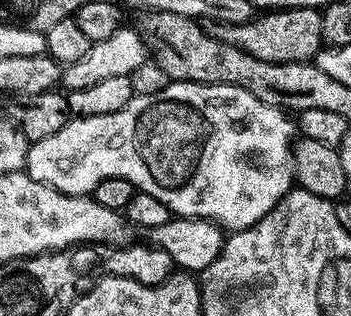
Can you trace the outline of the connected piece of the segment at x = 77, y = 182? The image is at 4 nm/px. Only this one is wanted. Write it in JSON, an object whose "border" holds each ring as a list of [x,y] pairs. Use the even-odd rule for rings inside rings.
{"border":[[[169,81],[168,86],[162,88],[162,92],[154,92],[154,96],[133,96],[126,104],[126,108],[118,112],[110,112],[106,116],[73,117],[62,128],[58,128],[54,136],[46,136],[46,140],[31,143],[28,147],[26,172],[43,186],[54,188],[60,194],[73,193],[79,196],[91,195],[95,186],[107,178],[130,180],[130,184],[135,186],[139,193],[154,196],[154,200],[162,200],[162,204],[166,204],[166,208],[172,211],[173,215],[182,218],[204,218],[208,222],[215,222],[217,226],[228,232],[245,230],[258,220],[262,220],[262,216],[266,216],[266,212],[273,210],[285,194],[293,189],[294,166],[290,161],[290,147],[294,142],[294,137],[292,138],[294,122],[292,118],[291,120],[288,118],[291,117],[285,111],[258,100],[258,96],[246,92],[246,88],[226,84],[214,86],[206,82]]]}

